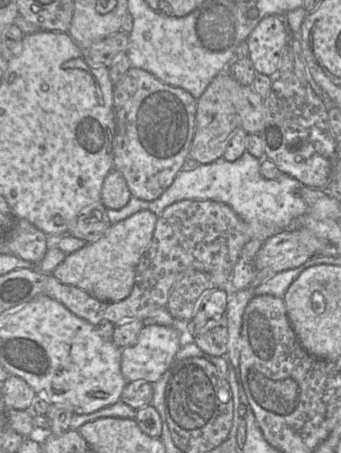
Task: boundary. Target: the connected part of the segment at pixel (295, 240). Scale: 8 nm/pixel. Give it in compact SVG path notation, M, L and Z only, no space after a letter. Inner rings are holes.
M305 229L283 230L268 238L258 251L255 267L259 271L271 268L274 272L297 268L317 255L318 242Z

